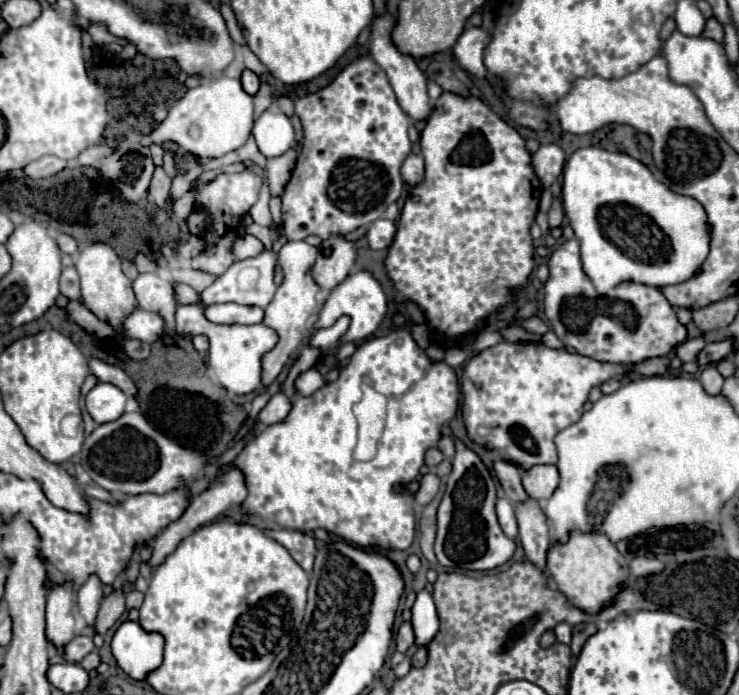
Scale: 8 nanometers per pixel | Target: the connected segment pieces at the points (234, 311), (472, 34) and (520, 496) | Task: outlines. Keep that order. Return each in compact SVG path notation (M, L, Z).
M221 303L205 309L205 317L219 325L235 325L235 323L255 325L263 321L263 313L265 311L261 307L249 307L239 303Z
M469 25L453 47L455 61L479 79L487 77L487 69L483 67L483 49L487 43L489 43L489 33L481 27Z
M493 461L493 469L495 469L495 475L507 495L509 501L517 503L517 501L525 501L529 495L525 493L523 489L523 483L521 483L521 473L519 473L519 467L511 465L509 461Z

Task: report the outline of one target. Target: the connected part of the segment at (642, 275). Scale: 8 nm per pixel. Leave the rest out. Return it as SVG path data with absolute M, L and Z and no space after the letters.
M583 147L583 149L577 149L569 157L569 161L565 163L561 199L563 199L563 209L565 209L565 215L569 219L569 225L571 225L573 233L579 239L579 245L581 245L581 265L583 265L583 271L587 273L587 277L593 281L593 285L599 291L609 291L615 285L621 285L623 281L635 281L635 283L651 285L651 287L659 287L659 289L667 287L667 285L679 285L679 283L687 281L687 279L691 279L697 273L699 265L703 265L703 261L709 255L711 225L707 225L707 213L705 213L703 205L699 205L699 201L695 201L693 197L683 197L679 193L671 193L671 187L667 187L661 181L657 181L653 177L653 173L649 171L647 165L643 165L641 161L629 157L627 153L611 153L611 151L605 151L601 147Z

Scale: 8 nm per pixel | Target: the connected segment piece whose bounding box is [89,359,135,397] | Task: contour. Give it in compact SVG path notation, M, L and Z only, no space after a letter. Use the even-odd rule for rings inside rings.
M89 359L89 369L91 369L93 375L99 377L99 381L113 383L113 385L119 387L123 393L135 397L135 383L131 381L131 377L129 377L121 367L103 363L103 361L99 361L99 359Z

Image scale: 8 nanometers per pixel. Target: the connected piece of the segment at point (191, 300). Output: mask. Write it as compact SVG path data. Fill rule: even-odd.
M175 285L175 293L177 293L177 299L179 303L185 303L185 305L199 305L199 307L205 307L201 301L199 301L199 293L195 293L189 285Z

